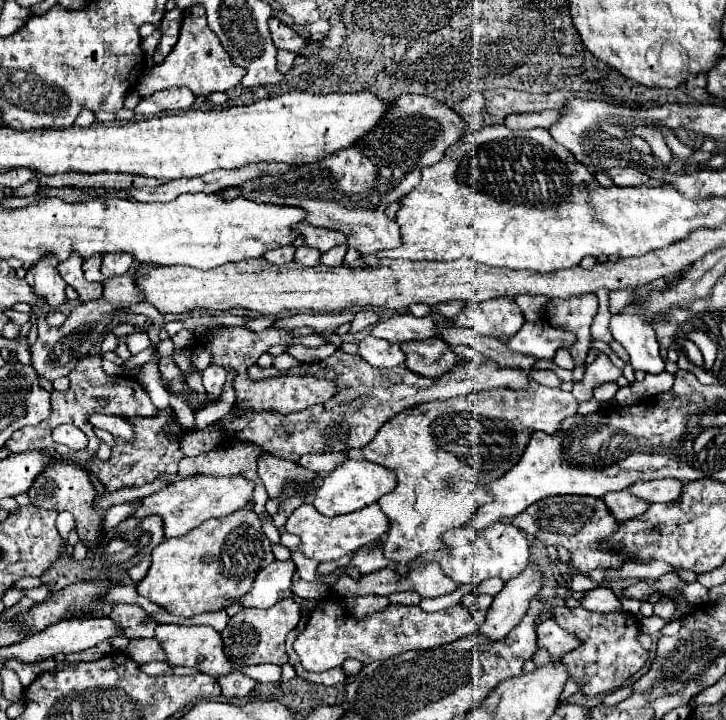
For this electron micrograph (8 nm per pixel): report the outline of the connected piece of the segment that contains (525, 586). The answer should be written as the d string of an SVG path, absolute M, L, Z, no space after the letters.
M530 563L518 577L504 583L504 589L494 597L492 607L486 615L486 621L478 627L488 639L504 639L516 623L524 617L530 599L542 589L542 569L536 563Z

